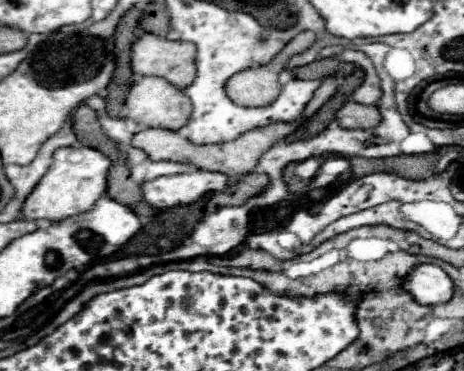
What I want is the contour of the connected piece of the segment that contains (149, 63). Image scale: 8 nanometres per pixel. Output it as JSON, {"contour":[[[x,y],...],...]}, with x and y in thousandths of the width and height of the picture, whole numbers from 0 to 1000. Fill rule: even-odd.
{"contour":[[[302,89],[284,121],[284,191],[353,208],[388,240],[422,213],[422,121],[366,111],[328,89]]]}

